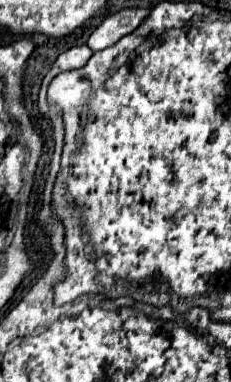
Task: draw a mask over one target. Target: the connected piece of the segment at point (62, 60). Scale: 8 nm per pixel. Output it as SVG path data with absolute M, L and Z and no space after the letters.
M81 44L81 46L75 46L75 48L69 48L65 50L63 54L59 54L59 58L55 60L53 68L47 72L47 76L43 78L43 84L41 84L41 100L43 104L47 104L47 86L51 84L51 80L63 72L63 70L73 70L73 68L81 68L89 62L89 58L93 56L93 50L87 46L87 44Z

